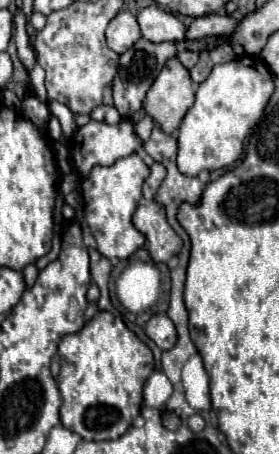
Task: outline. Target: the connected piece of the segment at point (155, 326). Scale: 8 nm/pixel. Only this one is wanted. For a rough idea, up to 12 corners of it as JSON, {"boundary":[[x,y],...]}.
{"boundary":[[152,315],[144,331],[160,349],[172,349],[176,327]]}

